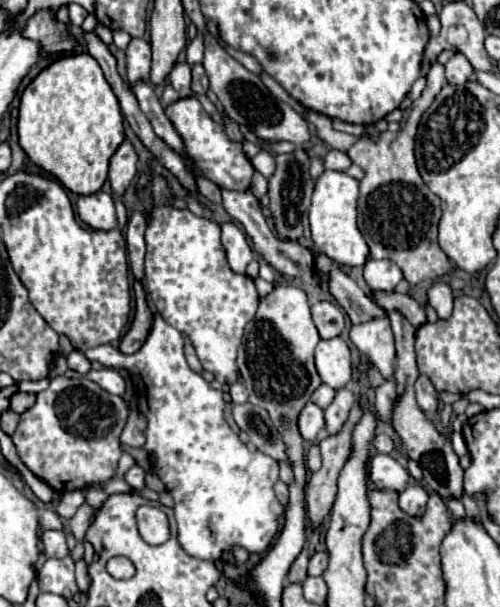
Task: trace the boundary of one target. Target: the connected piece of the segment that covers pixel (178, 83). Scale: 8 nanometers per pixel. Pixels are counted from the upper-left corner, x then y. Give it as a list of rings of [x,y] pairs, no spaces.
[[[180,61],[180,63],[174,65],[174,69],[172,69],[168,81],[170,81],[170,85],[180,93],[180,97],[192,97],[192,95],[198,97],[198,95],[192,93],[192,89],[190,89],[192,69],[190,69],[190,65],[188,65],[186,61]]]

